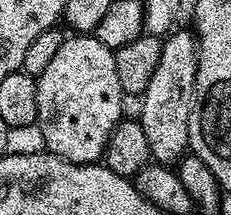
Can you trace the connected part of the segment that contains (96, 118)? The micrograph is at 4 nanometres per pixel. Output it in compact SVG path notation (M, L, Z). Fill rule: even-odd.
M93 34L70 35L36 81L39 98L37 125L43 130L46 149L72 164L100 161L113 128L122 119L123 93L116 73L114 49L99 42Z

